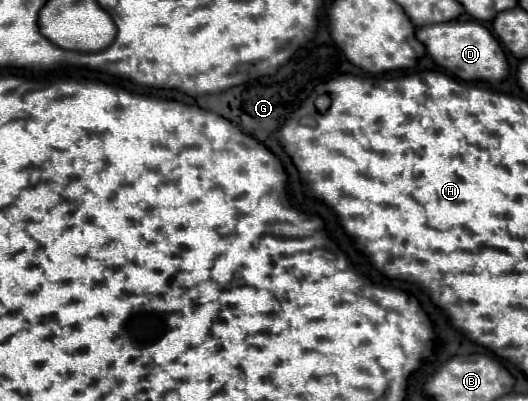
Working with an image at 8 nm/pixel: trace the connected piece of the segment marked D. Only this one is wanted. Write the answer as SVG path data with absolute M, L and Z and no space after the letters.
M451 21L417 29L417 39L427 47L433 61L463 81L499 83L509 75L509 61L493 33L477 21Z

